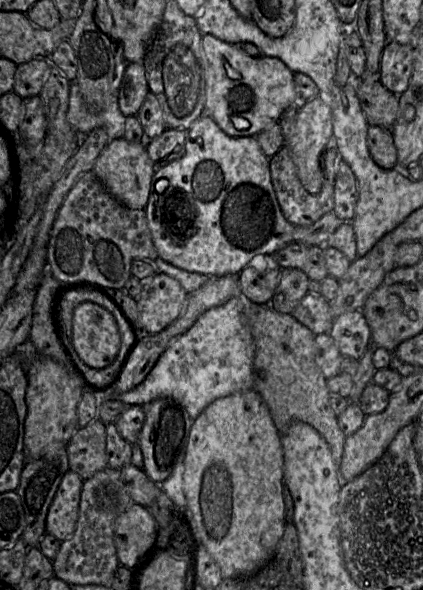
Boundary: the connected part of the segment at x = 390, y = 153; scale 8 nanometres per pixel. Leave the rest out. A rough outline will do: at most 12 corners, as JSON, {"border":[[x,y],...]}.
{"border":[[369,125],[367,145],[374,162],[391,170],[397,149],[391,127]]}

